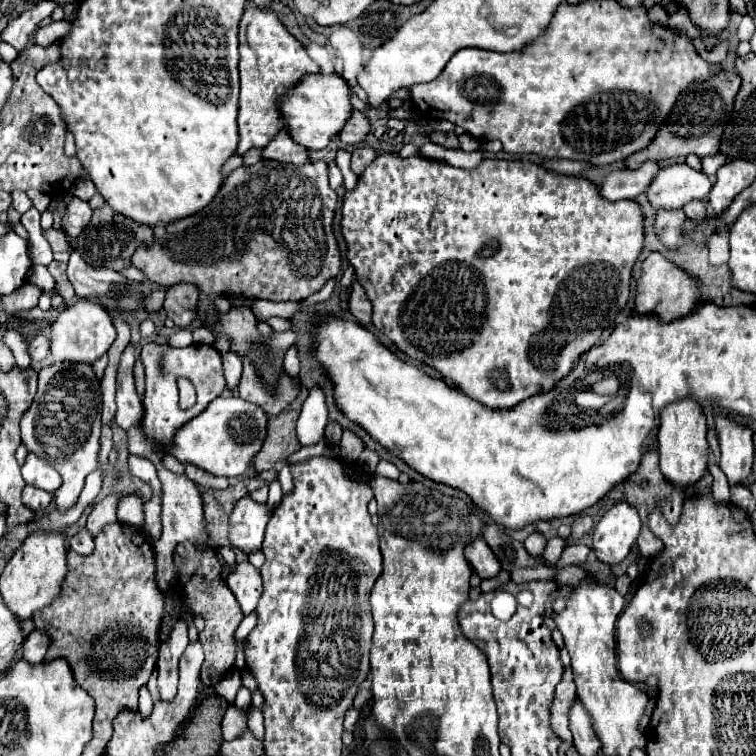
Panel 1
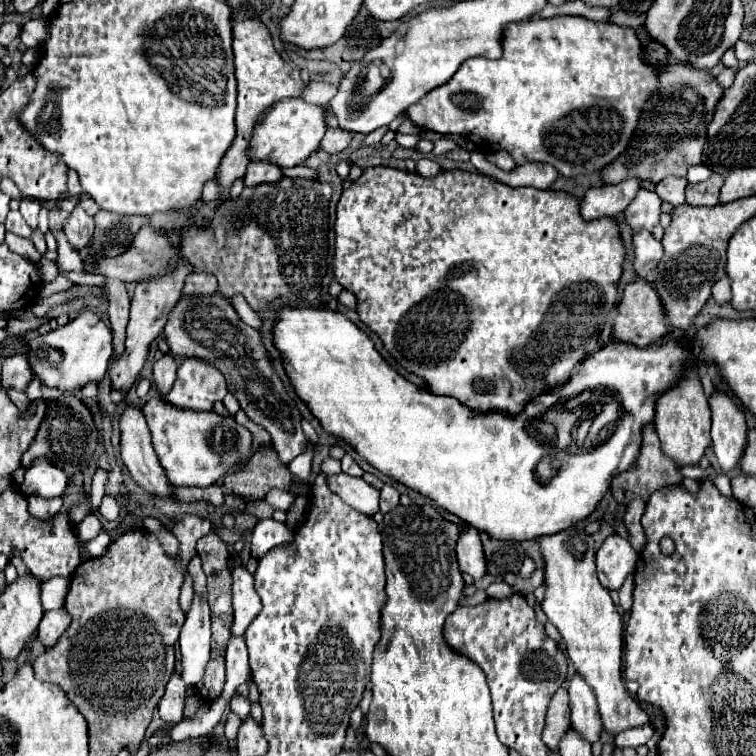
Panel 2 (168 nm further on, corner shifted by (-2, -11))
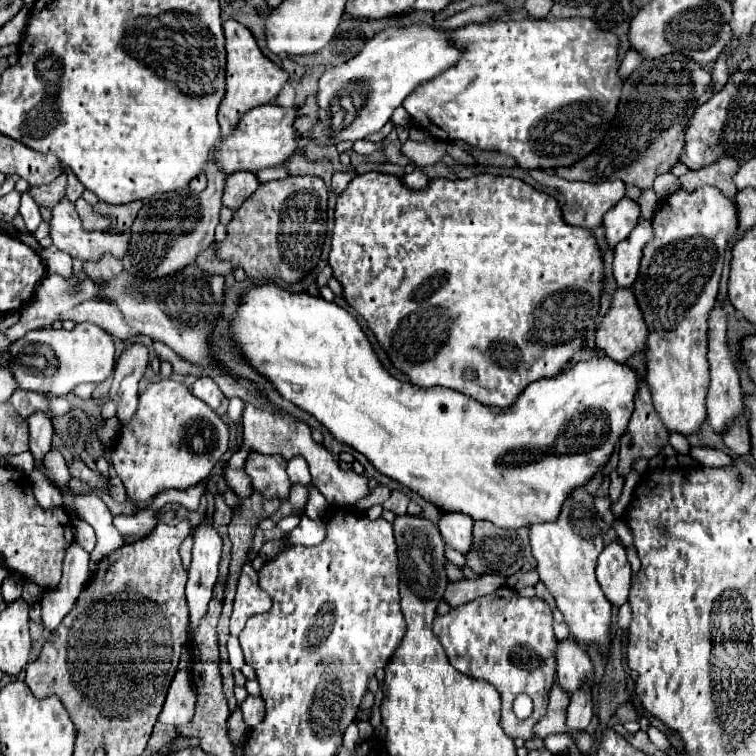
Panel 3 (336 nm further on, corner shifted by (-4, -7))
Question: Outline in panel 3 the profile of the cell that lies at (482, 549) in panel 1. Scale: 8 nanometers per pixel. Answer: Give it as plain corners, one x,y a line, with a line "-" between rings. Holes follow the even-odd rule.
443,512
437,524
443,540
457,552
465,554
473,538
473,520
463,512

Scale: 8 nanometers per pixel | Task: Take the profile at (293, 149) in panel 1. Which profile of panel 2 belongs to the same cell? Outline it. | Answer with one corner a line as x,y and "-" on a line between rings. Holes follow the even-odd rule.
267,160
251,162
245,174
245,186
257,186
265,182
277,182
283,178
283,168
277,164
271,164

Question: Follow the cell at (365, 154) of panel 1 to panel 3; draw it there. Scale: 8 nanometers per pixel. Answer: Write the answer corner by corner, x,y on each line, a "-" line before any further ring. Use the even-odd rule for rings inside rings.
335,172
335,174
333,174
333,182
331,182
331,192
333,192
335,196
339,196
339,194
347,188
347,184
351,182
353,176
355,176
353,172

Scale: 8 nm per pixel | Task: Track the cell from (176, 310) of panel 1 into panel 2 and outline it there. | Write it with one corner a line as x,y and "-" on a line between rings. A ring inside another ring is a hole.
189,274
183,286
183,296
211,296
217,292
217,280
211,274

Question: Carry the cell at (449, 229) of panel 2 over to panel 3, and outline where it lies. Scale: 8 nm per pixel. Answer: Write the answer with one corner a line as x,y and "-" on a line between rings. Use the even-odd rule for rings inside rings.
381,172
355,176
349,182
347,190
337,198
329,266
333,268
333,276
343,288
343,298
347,300
347,304
351,304
351,308
355,308
367,320
393,366
401,370
411,380
411,384
419,388
445,386
495,408
507,408
509,404
513,404
513,400
517,400
527,384
539,378
557,376
567,366
571,356
585,346
587,332
595,328
599,296
603,290
603,260
593,234
585,232
585,228
571,228
569,224
565,224
561,220
559,204
549,194
539,192
517,178
491,174
477,174
465,180
437,178
419,192
403,186
397,176

